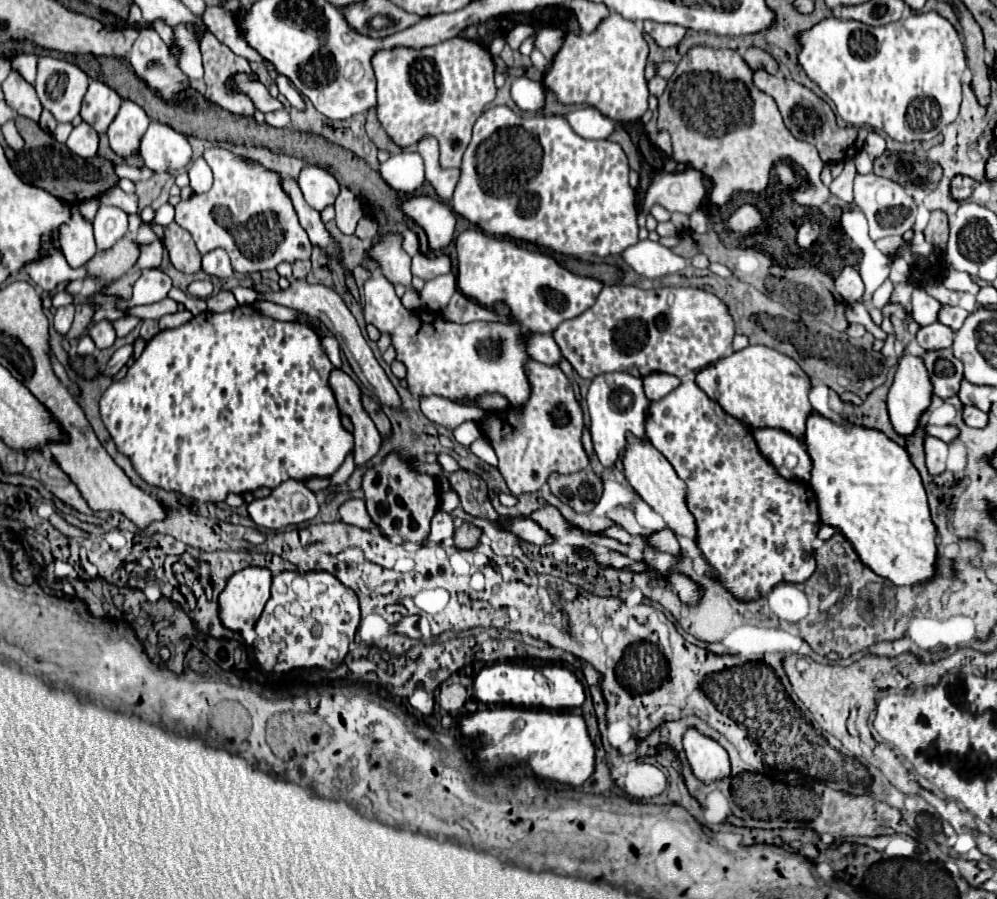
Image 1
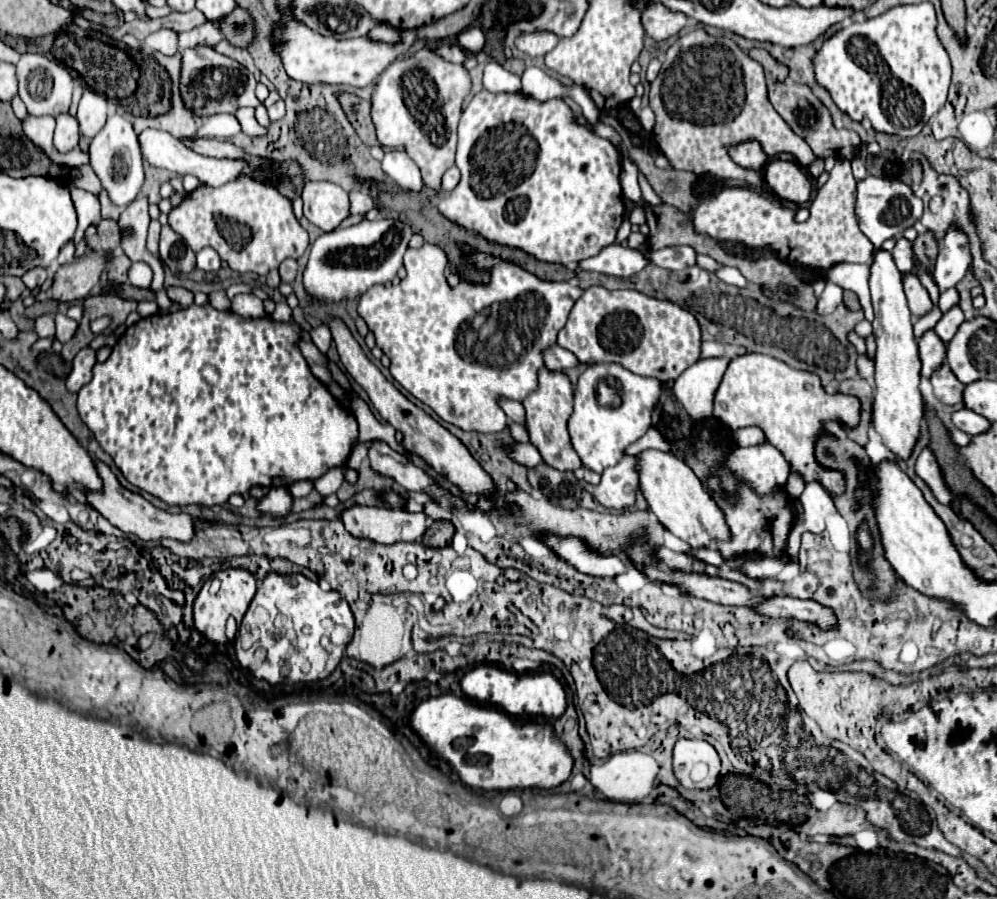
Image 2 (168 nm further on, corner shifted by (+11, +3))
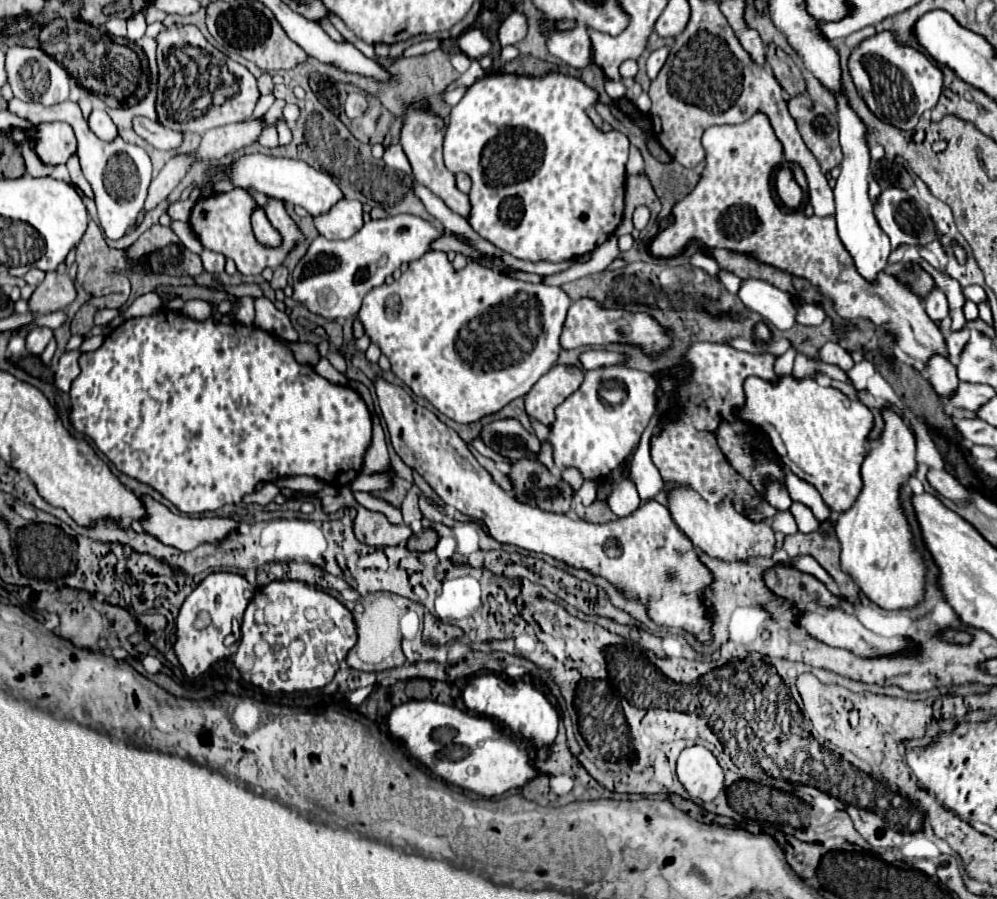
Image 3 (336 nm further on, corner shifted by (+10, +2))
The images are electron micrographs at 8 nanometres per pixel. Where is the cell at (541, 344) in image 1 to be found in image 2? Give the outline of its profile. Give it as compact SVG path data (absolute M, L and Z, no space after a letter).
M551 345L551 347L543 349L543 361L545 361L547 369L551 369L551 371L565 371L569 367L579 365L579 361L573 357L573 353L569 353L567 349L561 349L559 345Z

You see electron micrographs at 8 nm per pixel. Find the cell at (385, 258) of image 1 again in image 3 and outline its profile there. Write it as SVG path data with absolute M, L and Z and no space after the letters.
M398 214L392 218L366 222L364 228L358 234L354 234L354 238L348 240L326 240L324 236L318 236L292 272L292 288L294 288L292 298L302 302L310 312L324 316L326 320L354 318L362 306L362 298L366 296L366 292L370 292L376 286L382 286L386 276L390 276L404 262L412 262L424 256L430 250L430 244L438 240L442 234L444 230L440 226L434 226L424 218L412 214Z

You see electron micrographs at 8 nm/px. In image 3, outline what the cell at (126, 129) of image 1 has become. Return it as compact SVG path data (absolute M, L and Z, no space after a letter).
M12 98L12 100L8 100L8 112L16 114L20 118L26 118L34 124L52 122L52 120L66 120L76 132L80 166L82 166L82 172L84 172L86 180L92 186L100 226L102 226L106 238L118 240L126 234L128 228L132 228L136 224L136 220L138 220L138 216L144 208L144 200L148 196L148 186L150 186L150 180L152 180L150 158L140 146L128 144L122 138L116 138L114 142L98 140L98 136L94 136L88 130L78 104L74 104L70 100L48 108L48 106L42 106L42 104L36 104L36 102L22 102L18 98Z

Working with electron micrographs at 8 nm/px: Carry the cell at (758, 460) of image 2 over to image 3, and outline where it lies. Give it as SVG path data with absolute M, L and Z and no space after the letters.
M770 480L770 482L766 484L764 498L766 498L766 502L768 502L770 506L774 506L774 508L780 510L780 512L782 512L782 510L788 510L790 504L792 504L786 486L784 486L782 482L778 482L778 480Z

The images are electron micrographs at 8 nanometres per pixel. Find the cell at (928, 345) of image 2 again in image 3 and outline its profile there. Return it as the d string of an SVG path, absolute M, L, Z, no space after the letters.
M940 354L930 358L930 362L926 366L926 376L928 376L930 384L934 386L934 390L944 398L950 398L958 390L960 380L956 376L956 368L952 366L952 362L948 358L942 358Z

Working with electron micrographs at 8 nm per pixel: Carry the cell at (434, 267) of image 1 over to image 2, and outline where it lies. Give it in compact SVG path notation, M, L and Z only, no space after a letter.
M425 243L421 249L407 249L407 277L389 289L385 285L373 285L373 295L365 291L359 297L357 311L365 319L369 331L373 331L377 347L381 347L381 351L391 359L389 371L405 391L429 405L443 421L461 427L463 431L501 433L507 427L507 417L499 409L497 397L523 401L533 389L537 389L537 371L543 367L541 349L545 349L545 345L555 345L555 337L565 325L569 311L581 297L583 289L577 283L539 279L513 262L491 253L475 251L469 245L463 247L463 253L469 269L489 273L489 285L471 285L461 281L451 289L443 275L443 249Z

